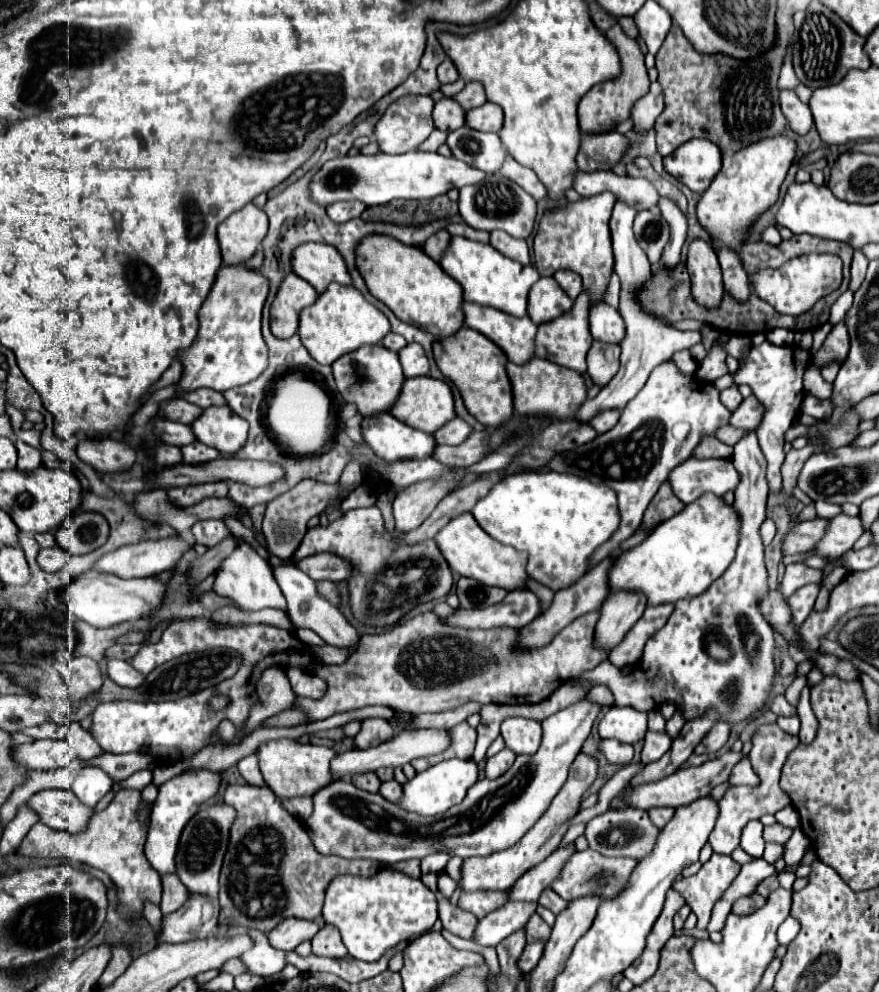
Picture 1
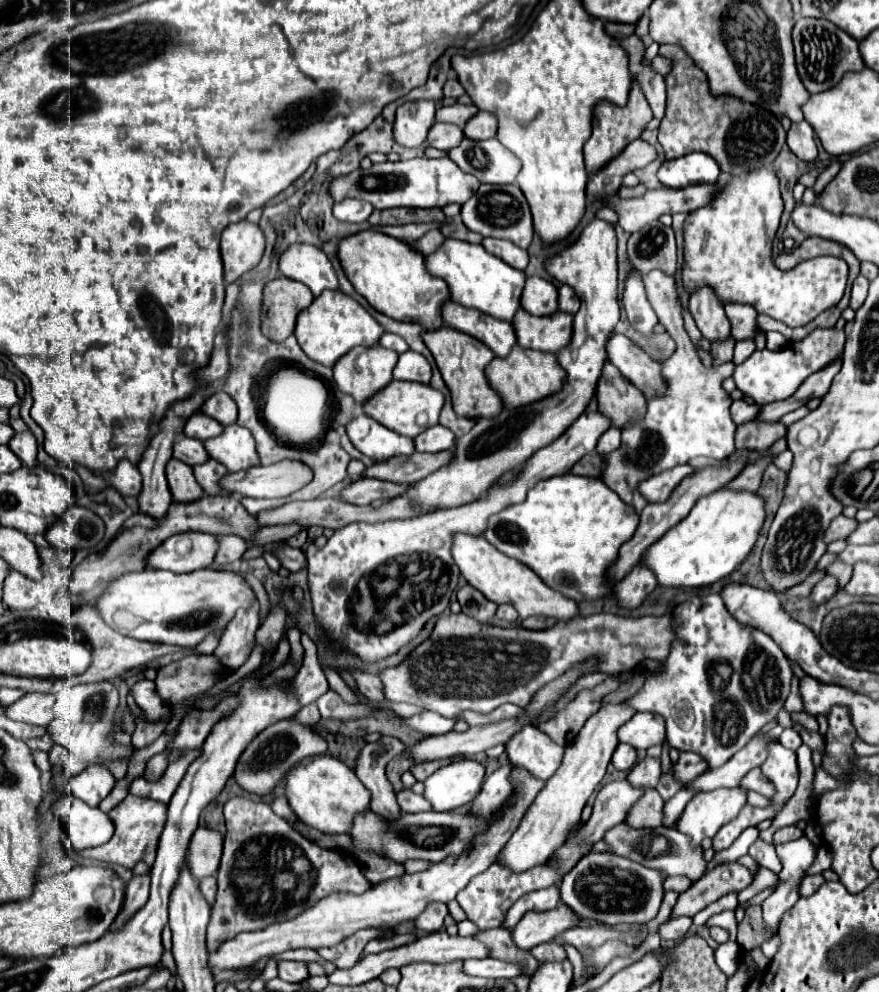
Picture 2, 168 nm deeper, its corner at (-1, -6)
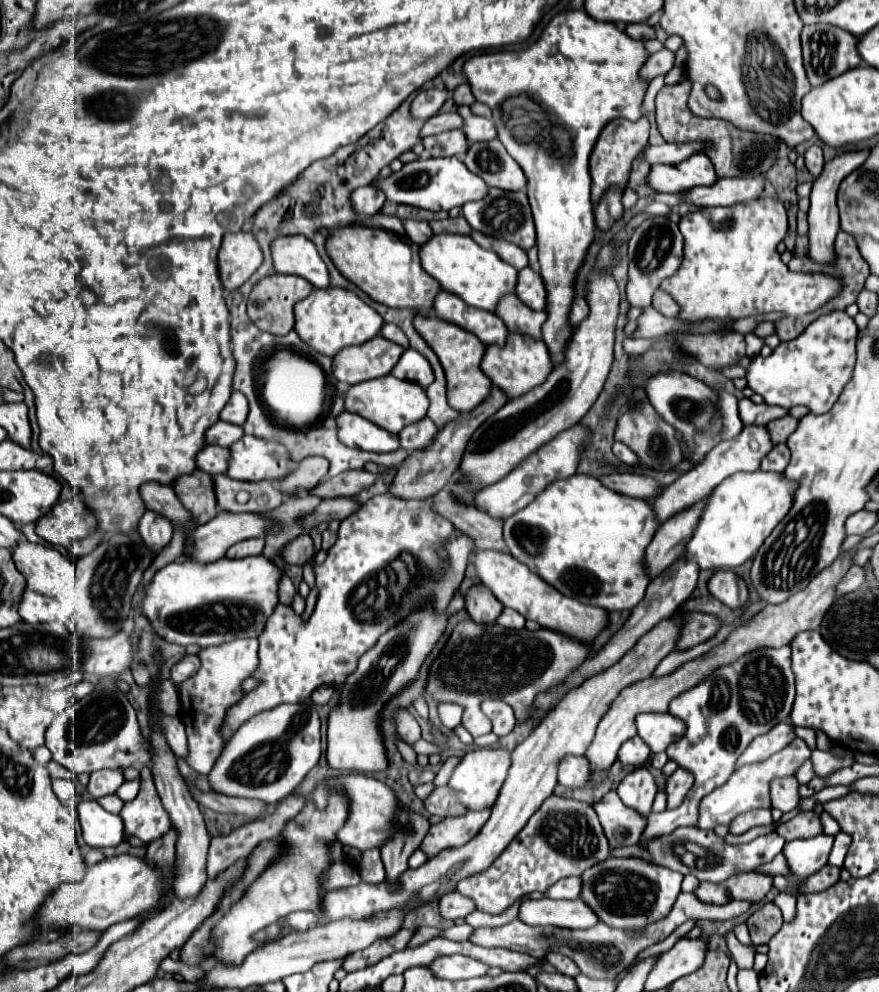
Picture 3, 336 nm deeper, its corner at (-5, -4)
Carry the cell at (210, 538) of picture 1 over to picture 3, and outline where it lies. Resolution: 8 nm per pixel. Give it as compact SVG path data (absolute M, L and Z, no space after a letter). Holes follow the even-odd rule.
M249 538L249 540L243 540L243 542L233 544L227 550L227 558L245 558L245 556L261 554L263 552L263 546L265 546L265 540L263 538Z

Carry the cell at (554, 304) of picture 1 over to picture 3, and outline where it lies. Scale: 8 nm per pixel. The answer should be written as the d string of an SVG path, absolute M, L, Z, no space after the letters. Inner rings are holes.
M523 268L517 278L517 290L515 294L523 304L527 304L531 310L543 310L545 308L545 284L537 272L531 268Z

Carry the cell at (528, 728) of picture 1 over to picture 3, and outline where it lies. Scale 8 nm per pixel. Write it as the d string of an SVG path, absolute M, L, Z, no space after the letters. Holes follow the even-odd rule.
M567 756L559 764L559 784L565 788L587 788L595 778L585 756Z

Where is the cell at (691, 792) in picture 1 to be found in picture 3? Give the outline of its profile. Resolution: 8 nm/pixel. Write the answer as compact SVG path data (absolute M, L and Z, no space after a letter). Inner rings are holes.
M779 722L777 726L773 726L767 734L757 736L747 750L741 754L737 766L743 764L753 764L753 762L763 762L767 760L771 754L783 750L789 742L795 740L795 728L791 722Z

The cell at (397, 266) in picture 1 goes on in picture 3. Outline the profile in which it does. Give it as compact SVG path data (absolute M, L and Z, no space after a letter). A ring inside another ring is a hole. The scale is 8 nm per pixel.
M361 224L341 226L329 234L325 250L333 260L335 268L379 304L393 308L431 310L433 298L441 290L439 282L421 268L419 246L401 240L389 230L367 228Z

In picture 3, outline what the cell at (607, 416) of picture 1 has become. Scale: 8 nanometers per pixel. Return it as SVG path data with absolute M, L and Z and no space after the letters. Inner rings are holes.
M615 442L615 444L613 444L613 454L615 454L617 460L619 460L621 464L625 464L625 466L637 466L637 464L639 464L639 458L637 458L629 448L625 448L625 444L621 444L621 442Z

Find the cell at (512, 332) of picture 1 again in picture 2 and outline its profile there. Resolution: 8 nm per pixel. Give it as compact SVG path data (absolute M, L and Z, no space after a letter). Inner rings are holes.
M449 300L445 304L443 318L445 318L447 326L461 330L461 332L481 340L483 344L487 344L499 358L507 358L511 348L517 344L517 340L515 340L517 334L515 334L515 328L511 322L497 320L489 314L465 308L457 302Z

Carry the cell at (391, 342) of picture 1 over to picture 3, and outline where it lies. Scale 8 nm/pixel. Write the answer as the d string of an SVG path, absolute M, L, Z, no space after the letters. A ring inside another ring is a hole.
M383 324L381 336L385 336L387 340L391 340L391 342L395 342L395 344L401 344L403 348L409 346L409 344L407 344L407 338L405 338L405 334L403 334L403 330L401 330L397 324Z

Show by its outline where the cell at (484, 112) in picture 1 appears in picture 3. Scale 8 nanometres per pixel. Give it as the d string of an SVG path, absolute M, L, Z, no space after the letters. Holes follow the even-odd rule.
M461 106L457 112L463 118L463 128L461 130L465 132L469 142L485 142L485 140L493 140L497 136L495 124L491 120L475 116L467 106Z

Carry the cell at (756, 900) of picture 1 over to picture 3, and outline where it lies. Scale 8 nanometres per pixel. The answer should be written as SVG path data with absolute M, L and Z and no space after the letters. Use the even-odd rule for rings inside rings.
M773 902L765 904L757 912L753 912L747 918L747 928L749 928L749 934L751 934L753 946L767 944L769 938L773 938L773 934L777 934L777 930L781 928L781 924L783 924L781 910Z

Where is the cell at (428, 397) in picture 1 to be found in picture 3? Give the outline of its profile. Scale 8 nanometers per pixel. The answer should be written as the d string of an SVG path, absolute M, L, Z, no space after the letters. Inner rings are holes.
M391 374L373 378L369 382L359 382L357 386L349 386L345 394L345 410L355 412L365 420L371 420L373 424L381 426L391 434L397 434L397 430L403 430L407 424L421 420L427 414L427 408L429 408L429 398L421 386L411 384L407 380L399 380Z

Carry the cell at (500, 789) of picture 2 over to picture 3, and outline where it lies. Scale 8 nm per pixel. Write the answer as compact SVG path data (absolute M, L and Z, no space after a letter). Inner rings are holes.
M487 808L477 812L469 810L469 814L459 818L445 818L429 828L419 848L427 854L427 858L433 858L441 850L463 846L465 842L469 842L469 838L473 838L473 834L477 834L477 830L481 830L481 826L489 820L489 814L491 810Z

